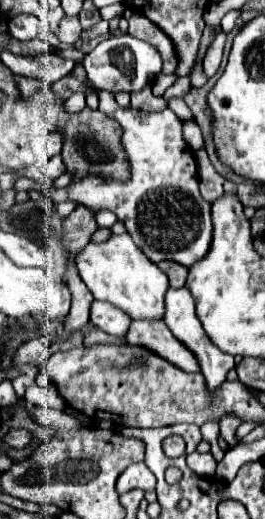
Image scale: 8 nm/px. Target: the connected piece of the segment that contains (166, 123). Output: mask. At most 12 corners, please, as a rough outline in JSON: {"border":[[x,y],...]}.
{"border":[[123,108],[131,178],[89,174],[53,202],[111,210],[153,264],[191,266],[211,246],[211,204],[183,122]]}

